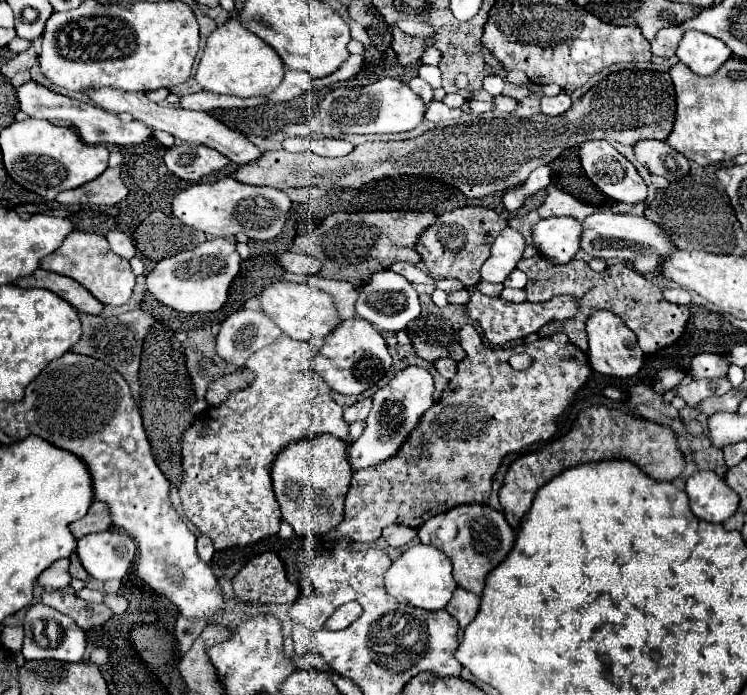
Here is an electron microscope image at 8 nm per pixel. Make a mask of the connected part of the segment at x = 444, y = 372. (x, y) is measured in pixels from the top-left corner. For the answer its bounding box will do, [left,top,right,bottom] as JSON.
[433,358,457,378]

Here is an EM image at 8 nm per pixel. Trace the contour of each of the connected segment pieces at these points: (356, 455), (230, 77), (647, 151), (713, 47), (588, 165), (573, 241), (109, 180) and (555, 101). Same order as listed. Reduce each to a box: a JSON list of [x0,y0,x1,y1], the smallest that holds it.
[[351,366,433,470],[195,18,285,98],[635,140,689,182],[675,30,731,76],[579,140,647,204],[533,216,581,264],[59,168,129,206],[541,92,571,116]]

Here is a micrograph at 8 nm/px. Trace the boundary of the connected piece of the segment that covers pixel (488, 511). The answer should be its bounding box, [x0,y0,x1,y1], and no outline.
[419,504,515,594]

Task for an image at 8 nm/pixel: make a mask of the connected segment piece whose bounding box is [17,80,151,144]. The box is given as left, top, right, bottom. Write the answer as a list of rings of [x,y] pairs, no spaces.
[[[27,82],[17,90],[17,98],[21,104],[21,110],[31,116],[31,118],[41,118],[41,120],[67,120],[69,124],[73,124],[81,136],[83,142],[87,144],[143,144],[151,138],[151,130],[139,122],[121,122],[117,118],[117,114],[105,112],[89,102],[79,102],[79,100],[71,100],[67,96],[55,94],[47,88],[43,88],[37,82]]]

